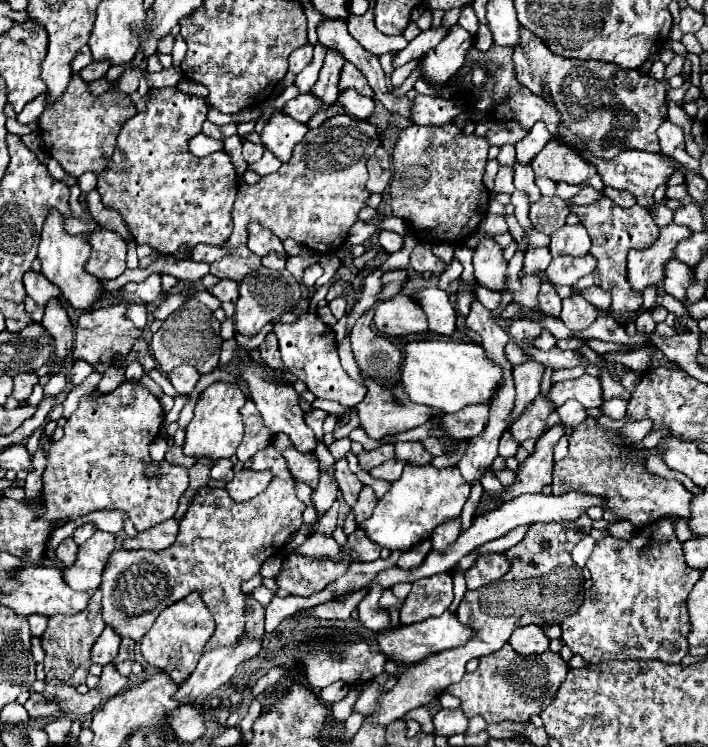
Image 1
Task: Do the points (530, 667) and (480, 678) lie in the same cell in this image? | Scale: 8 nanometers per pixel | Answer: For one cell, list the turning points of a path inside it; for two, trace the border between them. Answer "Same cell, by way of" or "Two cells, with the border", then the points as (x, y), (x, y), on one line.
Same cell, by way of (505, 679)

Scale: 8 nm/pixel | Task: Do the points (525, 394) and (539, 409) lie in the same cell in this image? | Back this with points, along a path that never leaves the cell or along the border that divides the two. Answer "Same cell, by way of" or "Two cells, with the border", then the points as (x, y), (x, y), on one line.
Two cells, with the border (510, 424), (514, 423), (521, 415), (524, 415), (526, 408), (534, 402), (536, 396), (541, 392)

